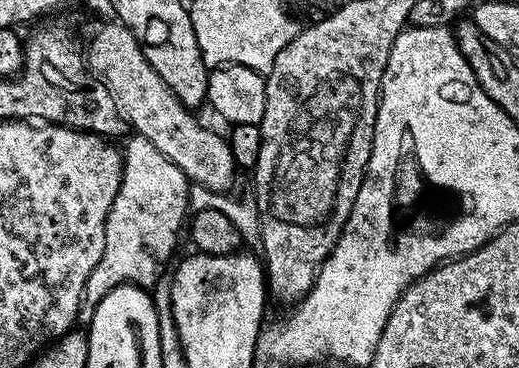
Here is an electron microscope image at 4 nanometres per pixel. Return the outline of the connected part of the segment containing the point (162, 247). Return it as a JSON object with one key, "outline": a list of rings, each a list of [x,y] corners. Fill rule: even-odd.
{"outline":[[[132,134],[127,137],[128,149],[123,149],[124,173],[122,174],[122,186],[118,190],[118,198],[114,198],[114,206],[110,206],[110,214],[106,218],[106,250],[102,250],[102,258],[98,258],[98,266],[86,278],[84,293],[80,299],[80,315],[78,317],[81,325],[88,325],[92,321],[94,310],[98,302],[110,290],[114,290],[123,284],[135,284],[138,288],[152,290],[165,275],[164,267],[168,264],[168,259],[172,256],[172,251],[176,248],[176,239],[180,236],[180,227],[185,227],[186,217],[190,209],[188,204],[188,194],[190,181],[146,138]]]}

